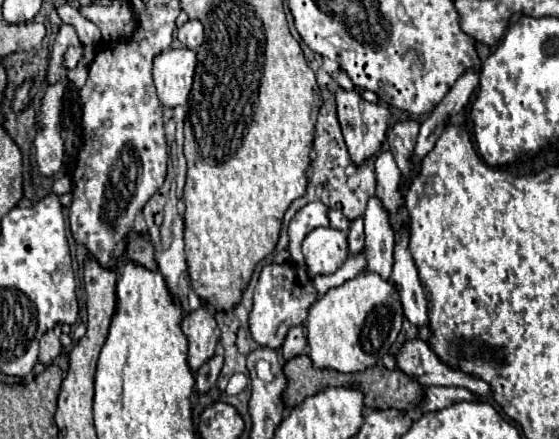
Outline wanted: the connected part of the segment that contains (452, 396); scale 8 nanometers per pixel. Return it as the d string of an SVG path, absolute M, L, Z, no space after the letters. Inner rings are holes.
M427 387L423 411L437 411L453 405L453 401L473 401L475 395L465 387Z

